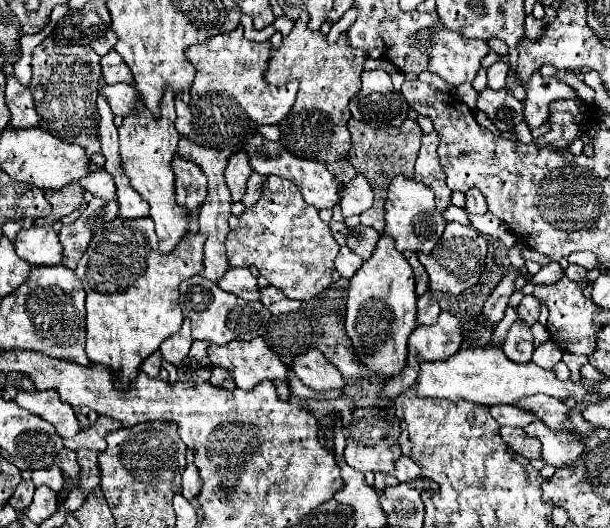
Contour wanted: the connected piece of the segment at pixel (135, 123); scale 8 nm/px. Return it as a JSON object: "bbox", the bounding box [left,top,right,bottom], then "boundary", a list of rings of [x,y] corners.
{"bbox":[118,88,188,254],"boundary":[[[168,88],[160,100],[160,116],[152,116],[146,104],[138,98],[134,110],[124,116],[122,126],[118,128],[120,134],[120,156],[122,168],[130,178],[136,192],[150,204],[150,218],[156,224],[156,234],[160,238],[160,252],[168,254],[176,248],[180,238],[188,232],[188,212],[176,204],[174,200],[174,172],[172,160],[176,158],[178,138],[180,134],[174,128],[174,92]]]}

